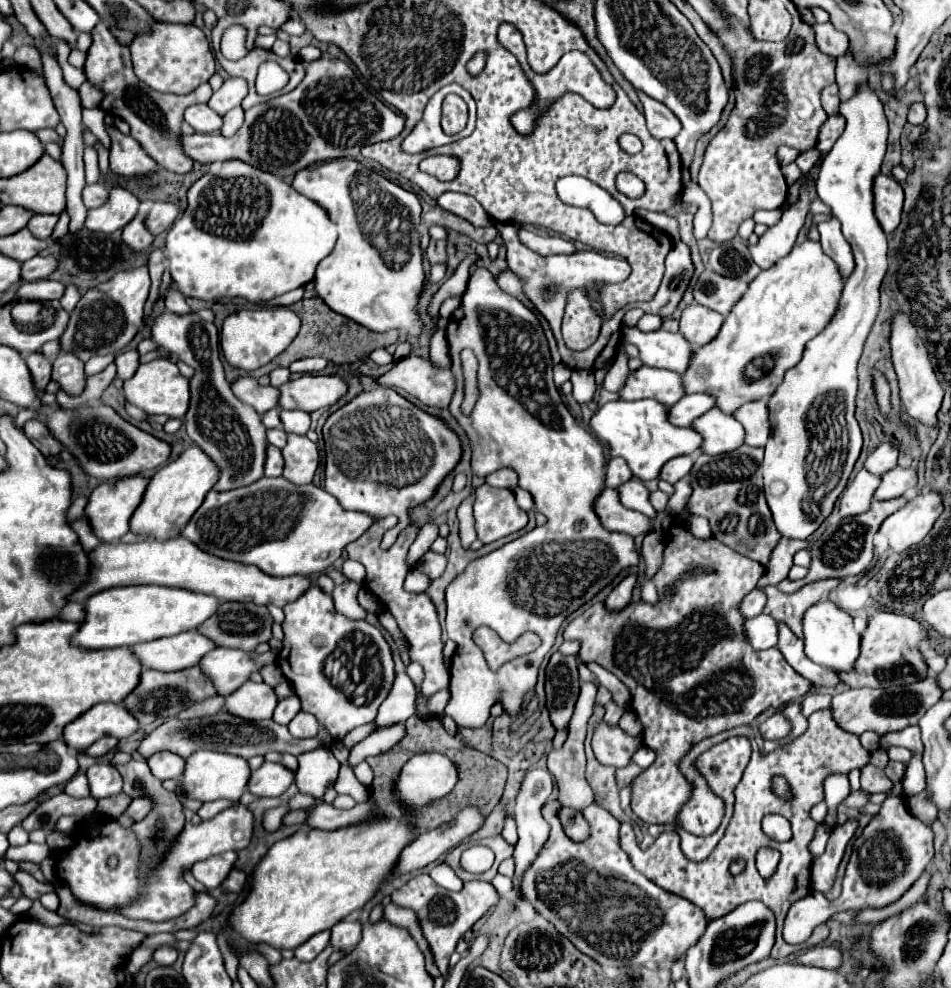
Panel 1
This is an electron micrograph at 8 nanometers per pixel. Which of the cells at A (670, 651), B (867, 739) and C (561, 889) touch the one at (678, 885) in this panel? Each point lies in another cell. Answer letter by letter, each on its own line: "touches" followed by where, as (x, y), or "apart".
A: touches (687, 856)
B: touches (862, 745)
C: touches (653, 881)

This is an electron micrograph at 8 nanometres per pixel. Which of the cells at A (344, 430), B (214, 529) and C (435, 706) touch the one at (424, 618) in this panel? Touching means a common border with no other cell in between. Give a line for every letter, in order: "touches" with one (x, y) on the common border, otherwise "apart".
A: touches (394, 542)
B: touches (360, 534)
C: touches (439, 691)

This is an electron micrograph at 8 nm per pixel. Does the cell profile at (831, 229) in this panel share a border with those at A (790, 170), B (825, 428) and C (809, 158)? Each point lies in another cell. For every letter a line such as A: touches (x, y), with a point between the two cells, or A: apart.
A: apart
B: touches (849, 246)
C: apart

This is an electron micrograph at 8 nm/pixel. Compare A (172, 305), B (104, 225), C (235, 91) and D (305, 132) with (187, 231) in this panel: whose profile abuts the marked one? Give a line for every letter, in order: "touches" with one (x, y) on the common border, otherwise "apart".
A: touches (179, 291)
B: apart
C: apart
D: touches (252, 166)

